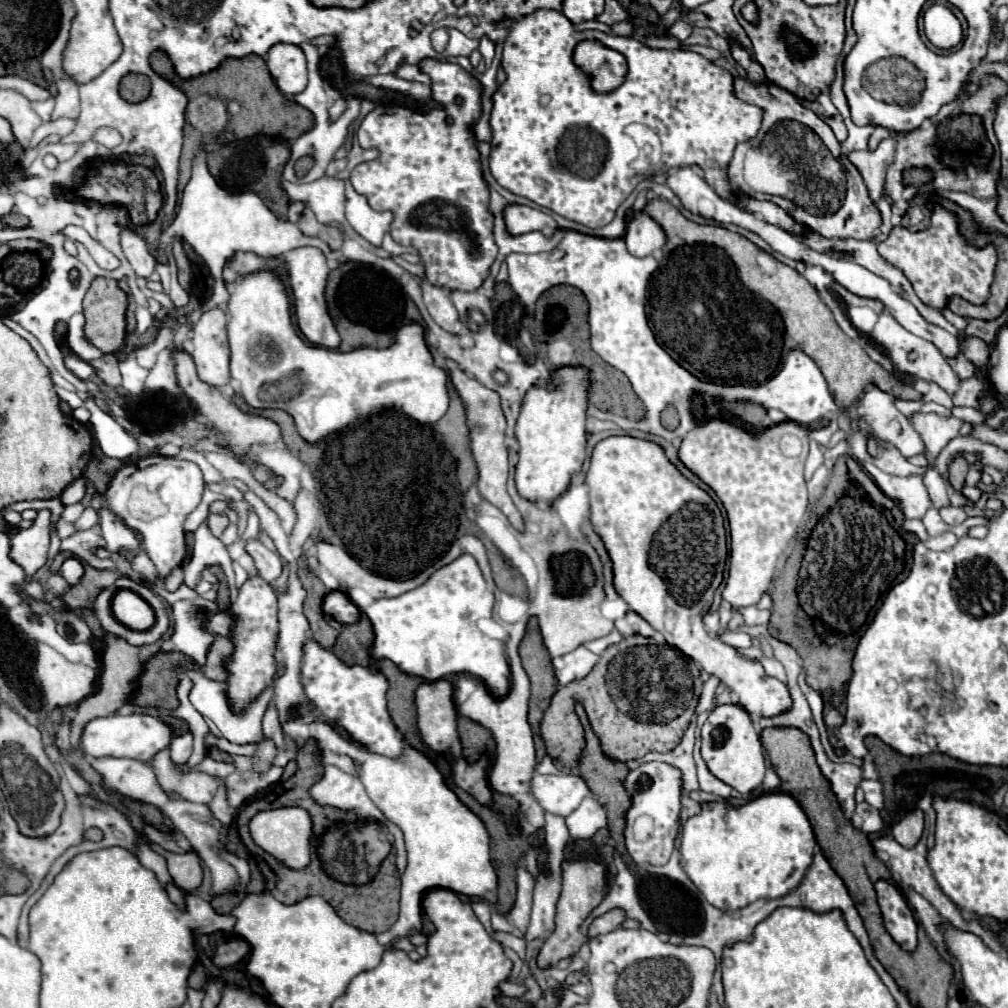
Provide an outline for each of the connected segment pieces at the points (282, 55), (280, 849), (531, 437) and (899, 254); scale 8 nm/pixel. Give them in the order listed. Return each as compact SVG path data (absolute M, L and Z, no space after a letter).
M274 45L266 55L266 65L284 95L292 97L306 87L306 57L298 45Z
M300 807L272 809L254 815L250 821L250 835L258 847L264 847L274 859L278 859L288 869L304 869L310 863L312 821L310 815Z
M566 365L552 371L552 379L548 387L534 385L528 389L522 401L520 417L516 421L516 439L520 443L518 451L518 465L516 465L516 487L518 493L530 501L554 501L558 495L562 495L572 479L582 469L582 463L586 459L586 413L590 403L590 381L586 381L586 369Z
M928 201L928 205L932 211L928 229L912 233L905 227L896 226L892 229L890 237L878 245L878 253L910 279L916 295L928 305L942 309L946 307L952 295L960 295L970 303L982 305L988 299L994 275L996 265L994 245L988 243L984 247L974 247L960 233L956 213L948 211L940 203Z

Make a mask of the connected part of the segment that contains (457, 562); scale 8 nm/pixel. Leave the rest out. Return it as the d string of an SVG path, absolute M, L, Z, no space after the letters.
M464 553L434 571L420 587L398 597L380 599L362 613L372 621L376 633L374 657L386 657L402 671L428 681L468 673L482 679L492 695L502 697L508 693L510 677L504 651L508 639L490 639L478 629L478 619L492 617L492 607L494 593L488 589L474 557Z

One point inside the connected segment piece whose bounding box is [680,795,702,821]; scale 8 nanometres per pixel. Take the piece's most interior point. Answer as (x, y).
(689, 807)

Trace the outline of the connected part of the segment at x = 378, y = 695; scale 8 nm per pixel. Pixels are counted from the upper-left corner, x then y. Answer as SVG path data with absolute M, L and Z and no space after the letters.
M316 641L304 645L304 667L302 667L302 685L306 697L316 705L316 709L330 721L336 721L344 727L356 741L366 745L368 751L384 757L400 757L408 745L404 735L392 723L386 709L386 677L368 667L354 665L346 667L332 651L324 651Z

